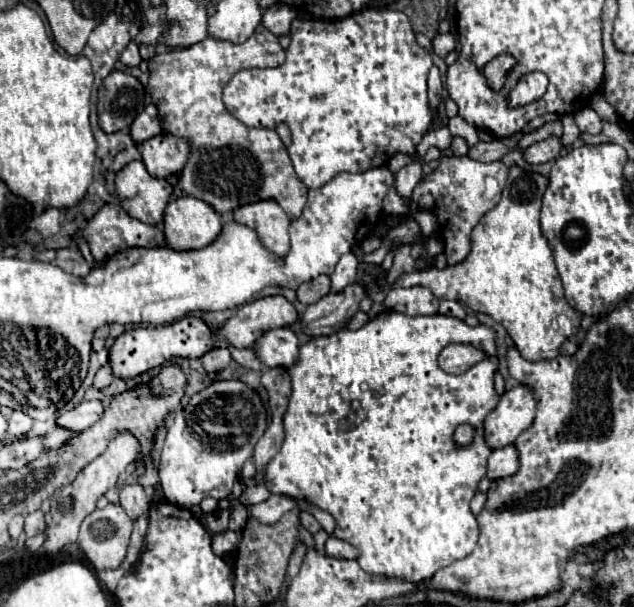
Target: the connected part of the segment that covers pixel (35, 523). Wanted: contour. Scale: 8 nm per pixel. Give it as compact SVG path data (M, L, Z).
M33 511L25 519L25 535L35 537L37 533L45 531L45 521L43 521L43 511Z

